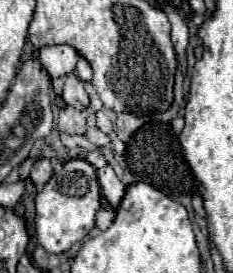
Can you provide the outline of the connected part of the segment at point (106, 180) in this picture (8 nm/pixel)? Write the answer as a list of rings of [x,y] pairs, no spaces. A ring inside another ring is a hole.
[[[111,167],[97,169],[97,179],[99,179],[99,185],[101,185],[101,193],[113,205],[113,209],[117,209],[123,195],[125,195],[125,185],[119,181],[119,177],[115,175],[115,171]]]

